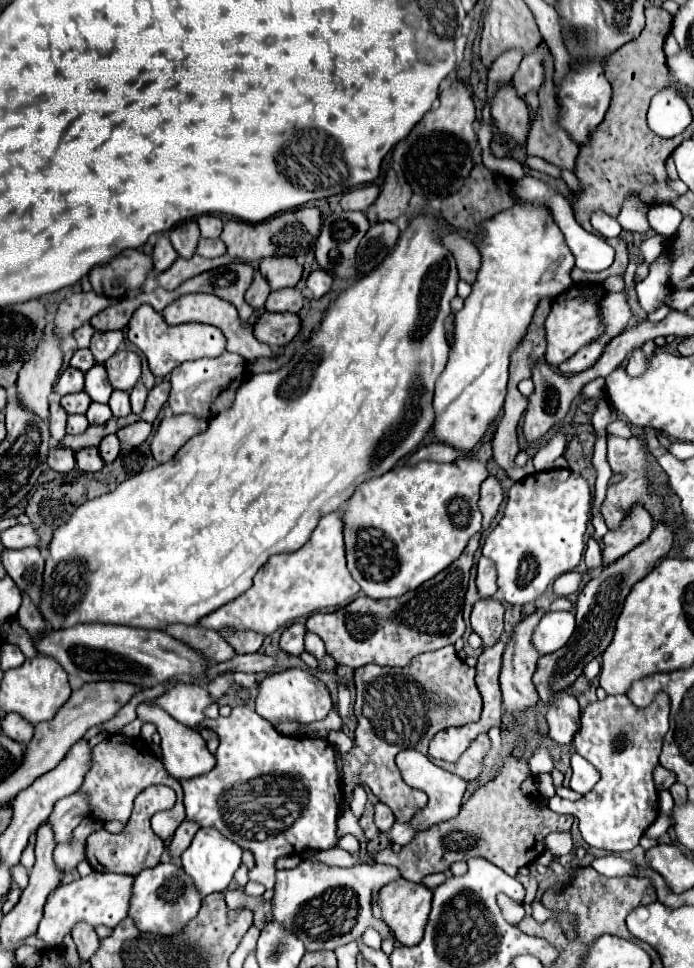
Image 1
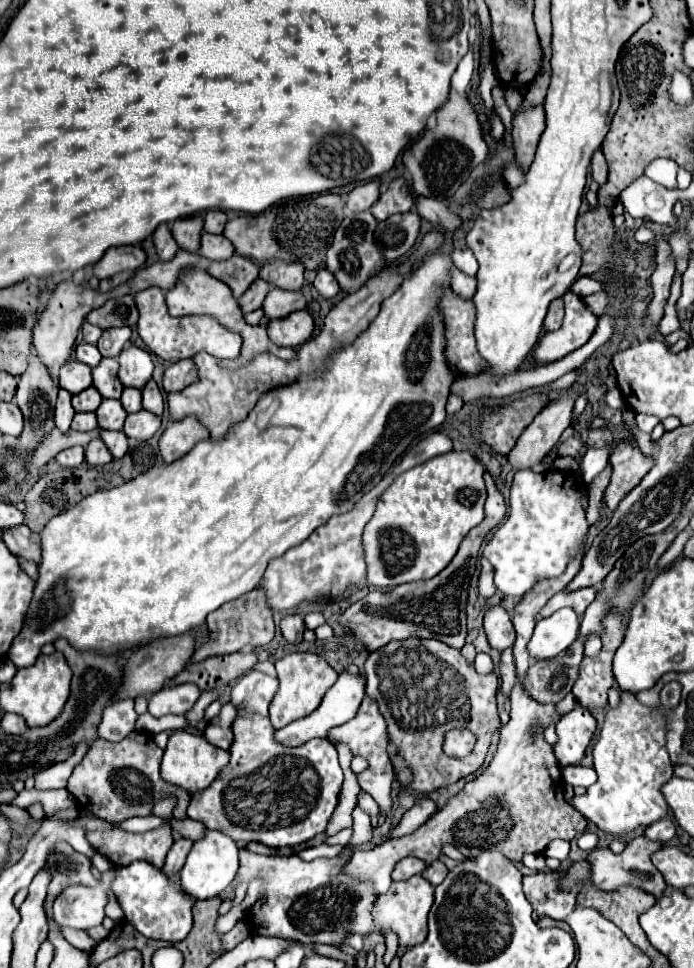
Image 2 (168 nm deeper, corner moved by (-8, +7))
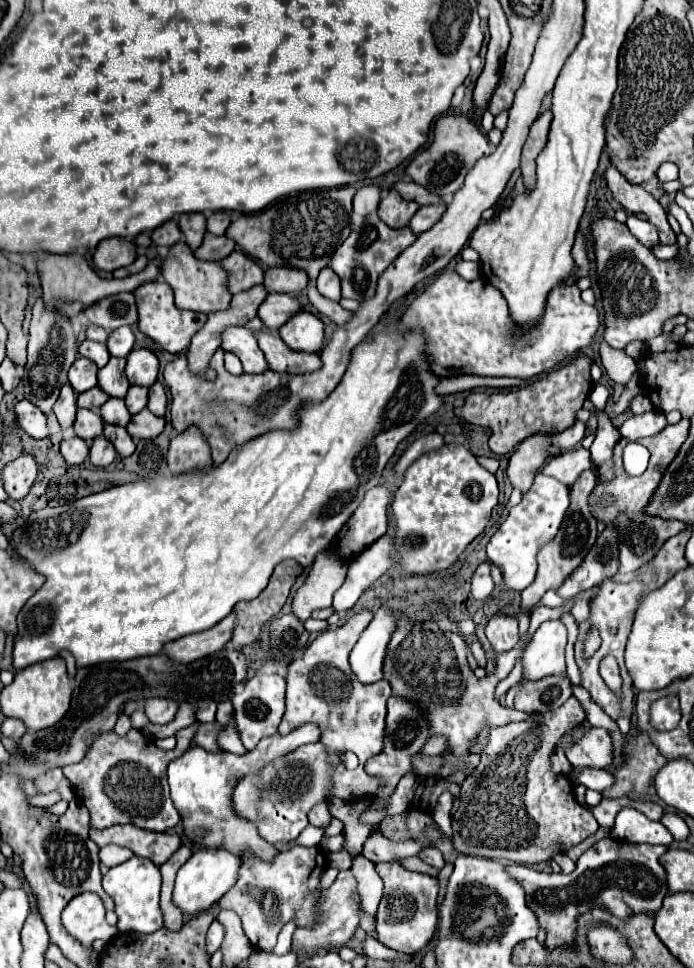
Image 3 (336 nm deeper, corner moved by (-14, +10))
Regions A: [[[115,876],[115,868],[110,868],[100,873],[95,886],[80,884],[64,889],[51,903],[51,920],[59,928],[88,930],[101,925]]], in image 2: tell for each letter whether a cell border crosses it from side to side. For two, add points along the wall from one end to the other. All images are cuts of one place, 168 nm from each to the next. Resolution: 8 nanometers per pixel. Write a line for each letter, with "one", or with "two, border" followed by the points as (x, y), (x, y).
A: one

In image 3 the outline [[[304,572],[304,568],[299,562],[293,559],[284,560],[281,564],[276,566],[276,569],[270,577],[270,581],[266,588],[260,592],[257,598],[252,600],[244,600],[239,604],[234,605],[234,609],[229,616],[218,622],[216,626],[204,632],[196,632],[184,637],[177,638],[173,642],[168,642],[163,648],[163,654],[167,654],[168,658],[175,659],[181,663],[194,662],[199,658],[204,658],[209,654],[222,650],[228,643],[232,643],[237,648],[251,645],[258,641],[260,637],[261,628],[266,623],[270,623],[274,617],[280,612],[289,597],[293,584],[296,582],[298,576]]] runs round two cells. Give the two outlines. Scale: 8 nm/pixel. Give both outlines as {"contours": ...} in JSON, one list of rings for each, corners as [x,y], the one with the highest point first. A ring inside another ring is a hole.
{"contours":[[[[284,560],[281,564],[276,566],[276,569],[270,577],[269,583],[266,588],[260,592],[257,598],[244,600],[243,602],[239,602],[239,604],[234,605],[233,611],[237,615],[237,620],[236,626],[233,630],[233,636],[231,638],[233,646],[241,648],[258,641],[261,628],[263,628],[266,623],[270,623],[274,617],[277,617],[280,609],[283,608],[286,603],[286,599],[289,597],[291,591],[290,588],[293,587],[292,585],[296,582],[298,576],[300,576],[303,572],[303,566],[296,560]]],[[[234,611],[216,626],[204,632],[196,632],[168,642],[163,648],[163,654],[181,663],[194,662],[209,654],[222,650],[231,642],[236,626],[237,615]]]]}

